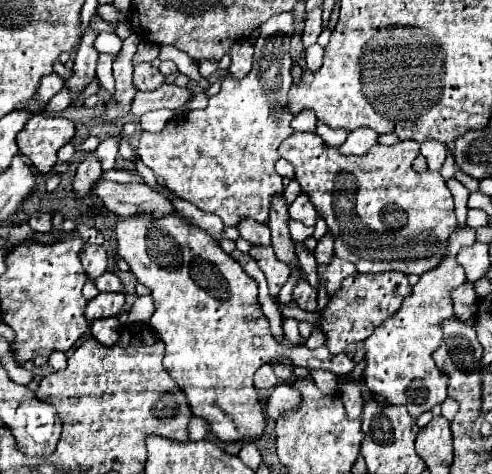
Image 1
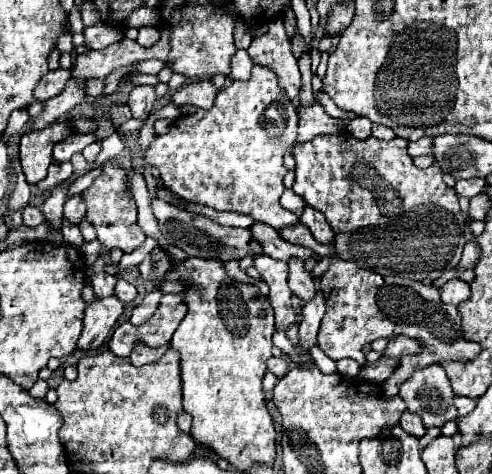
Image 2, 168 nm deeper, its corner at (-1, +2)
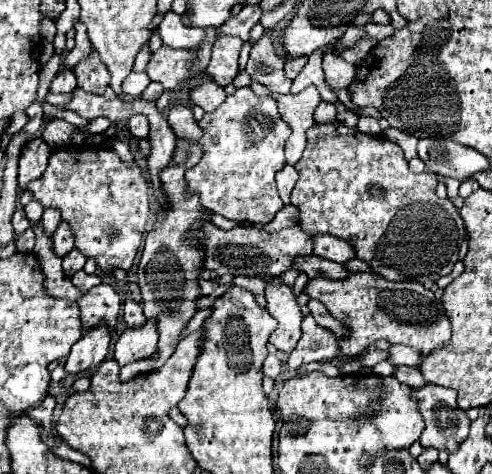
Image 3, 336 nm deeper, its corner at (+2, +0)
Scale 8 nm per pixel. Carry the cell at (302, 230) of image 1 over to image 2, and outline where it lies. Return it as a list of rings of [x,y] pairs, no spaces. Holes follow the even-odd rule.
[[[254,65],[252,77],[248,81],[232,81],[230,87],[218,91],[216,103],[210,109],[182,115],[170,123],[170,131],[166,135],[156,135],[144,151],[144,171],[148,175],[150,169],[156,167],[162,183],[186,201],[194,201],[216,211],[244,213],[274,229],[292,227],[300,223],[298,215],[280,205],[280,195],[284,193],[282,179],[286,175],[282,157],[296,141],[296,127],[298,111],[286,97],[286,91],[278,85],[276,73],[268,67]]]

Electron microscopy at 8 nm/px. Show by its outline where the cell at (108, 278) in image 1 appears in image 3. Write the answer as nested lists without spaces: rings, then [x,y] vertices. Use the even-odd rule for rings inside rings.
[[[127,301],[123,305],[123,319],[125,319],[127,327],[143,327],[147,321],[143,315],[141,303],[135,303],[135,301]]]

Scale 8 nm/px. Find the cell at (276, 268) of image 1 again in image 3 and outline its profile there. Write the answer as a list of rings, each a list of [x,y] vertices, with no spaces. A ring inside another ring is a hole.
[[[267,283],[267,311],[279,321],[279,327],[271,333],[269,343],[273,343],[279,351],[291,353],[301,337],[301,309],[295,301],[291,287]]]

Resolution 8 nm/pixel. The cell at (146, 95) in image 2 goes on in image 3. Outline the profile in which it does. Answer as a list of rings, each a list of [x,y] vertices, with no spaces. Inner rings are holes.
[[[133,115],[129,119],[129,131],[135,139],[147,139],[149,137],[149,121],[145,115]]]

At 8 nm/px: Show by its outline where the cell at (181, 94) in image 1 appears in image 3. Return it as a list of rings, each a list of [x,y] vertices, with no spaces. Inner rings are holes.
[[[205,81],[203,85],[199,85],[197,89],[193,89],[189,93],[191,103],[203,107],[205,111],[215,111],[223,101],[225,101],[225,89],[213,81]]]

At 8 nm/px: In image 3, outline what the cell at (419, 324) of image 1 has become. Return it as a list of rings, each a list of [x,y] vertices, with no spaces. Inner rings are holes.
[[[427,385],[423,389],[413,389],[413,397],[419,401],[419,411],[425,419],[425,431],[419,439],[421,447],[435,447],[435,449],[443,449],[447,453],[455,453],[457,445],[461,445],[461,441],[465,441],[467,433],[469,433],[469,417],[465,415],[463,409],[457,407],[457,393],[453,393],[453,389],[445,389],[439,385]]]

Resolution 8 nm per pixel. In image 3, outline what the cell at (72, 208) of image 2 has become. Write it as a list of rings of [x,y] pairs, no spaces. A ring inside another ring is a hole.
[[[59,223],[51,239],[53,239],[53,253],[57,253],[57,257],[65,257],[73,249],[73,235],[69,225],[65,223]]]

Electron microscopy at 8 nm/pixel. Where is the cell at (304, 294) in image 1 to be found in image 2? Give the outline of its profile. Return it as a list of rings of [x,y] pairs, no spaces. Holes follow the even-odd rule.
[[[288,259],[288,267],[290,267],[290,275],[288,275],[290,291],[302,301],[310,301],[314,297],[314,283],[312,283],[312,275],[304,269],[304,261]]]

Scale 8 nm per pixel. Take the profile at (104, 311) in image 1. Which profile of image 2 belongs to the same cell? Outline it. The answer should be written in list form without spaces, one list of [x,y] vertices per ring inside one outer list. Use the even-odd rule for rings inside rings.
[[[116,297],[108,299],[94,299],[84,309],[84,331],[78,339],[80,349],[96,349],[100,347],[110,335],[124,311],[124,303]]]

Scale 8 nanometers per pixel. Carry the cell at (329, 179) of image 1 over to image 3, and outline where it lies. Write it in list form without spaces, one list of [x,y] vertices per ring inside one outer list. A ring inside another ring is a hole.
[[[339,121],[327,125],[313,125],[307,131],[307,147],[295,163],[299,181],[291,193],[291,203],[299,209],[299,227],[307,235],[327,233],[337,239],[351,239],[357,257],[371,263],[373,271],[391,281],[437,281],[453,271],[459,257],[459,247],[465,239],[463,219],[459,209],[449,199],[435,195],[437,175],[413,175],[407,167],[399,145],[385,137],[371,137],[357,127],[347,127]]]

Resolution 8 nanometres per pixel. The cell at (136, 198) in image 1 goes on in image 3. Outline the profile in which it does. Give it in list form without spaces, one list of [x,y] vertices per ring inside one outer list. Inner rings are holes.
[[[205,223],[205,269],[215,271],[217,275],[245,275],[245,277],[261,277],[271,279],[289,269],[293,269],[295,257],[305,257],[313,253],[313,239],[301,231],[299,225],[281,229],[281,231],[263,231],[255,227],[235,227],[231,231],[223,231],[215,225]]]

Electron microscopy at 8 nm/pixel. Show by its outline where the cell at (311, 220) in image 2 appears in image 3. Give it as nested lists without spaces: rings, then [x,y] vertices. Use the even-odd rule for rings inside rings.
[[[315,235],[313,243],[315,243],[313,253],[317,257],[323,257],[323,259],[329,259],[335,263],[347,263],[347,261],[355,259],[355,249],[353,249],[353,245],[349,245],[349,241],[335,239],[333,235],[321,235],[321,237]]]

